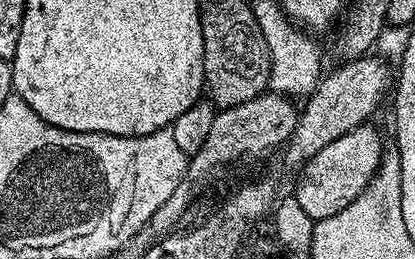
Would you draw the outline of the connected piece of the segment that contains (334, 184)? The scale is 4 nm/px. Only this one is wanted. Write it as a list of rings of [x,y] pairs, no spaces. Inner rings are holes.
[[[371,123],[359,125],[348,136],[317,151],[317,155],[313,155],[313,159],[298,170],[299,182],[293,189],[293,196],[307,215],[315,219],[345,211],[345,207],[349,207],[349,203],[361,195],[361,191],[375,177],[385,152],[385,144],[373,126]]]

